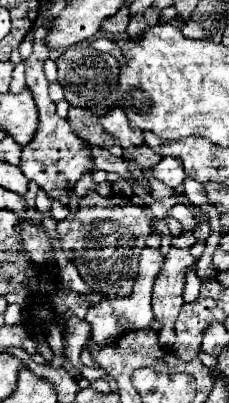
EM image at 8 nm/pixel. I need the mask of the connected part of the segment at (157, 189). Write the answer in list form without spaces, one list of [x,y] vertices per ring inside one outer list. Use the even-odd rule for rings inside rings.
[[[147,169],[144,171],[144,175],[148,178],[149,184],[152,188],[152,196],[155,200],[159,201],[163,198],[175,196],[175,190],[173,188],[170,188],[169,186],[166,186],[164,183],[159,181],[158,179],[155,179],[152,176],[152,169]]]

